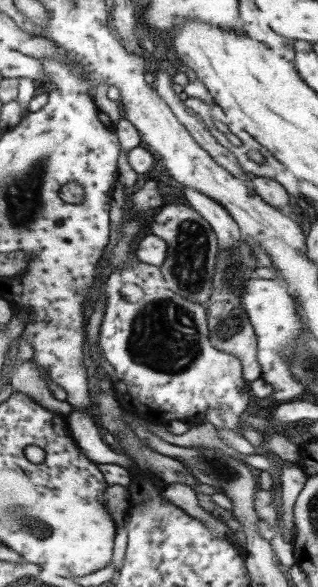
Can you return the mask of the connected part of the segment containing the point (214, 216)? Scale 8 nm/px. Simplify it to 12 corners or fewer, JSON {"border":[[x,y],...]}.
{"border":[[183,187],[188,205],[216,234],[218,248],[243,239],[238,224],[217,200]]}

